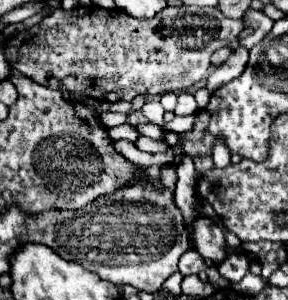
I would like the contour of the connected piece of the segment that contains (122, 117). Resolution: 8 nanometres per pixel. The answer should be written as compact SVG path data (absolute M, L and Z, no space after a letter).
M111 112L99 114L99 124L107 126L107 128L113 128L113 126L119 126L119 124L125 124L125 122L127 122L127 114L111 114Z

